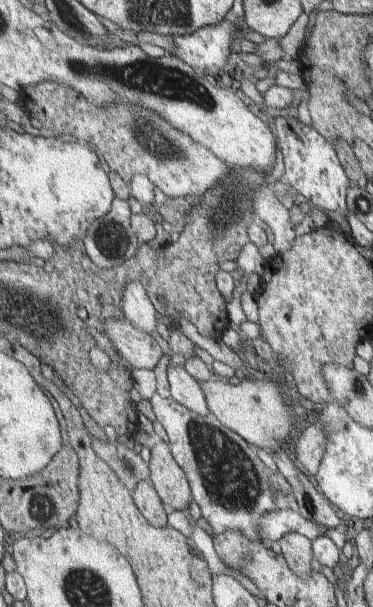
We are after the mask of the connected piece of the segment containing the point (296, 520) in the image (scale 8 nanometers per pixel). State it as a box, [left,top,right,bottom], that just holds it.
[262,510,327,541]

